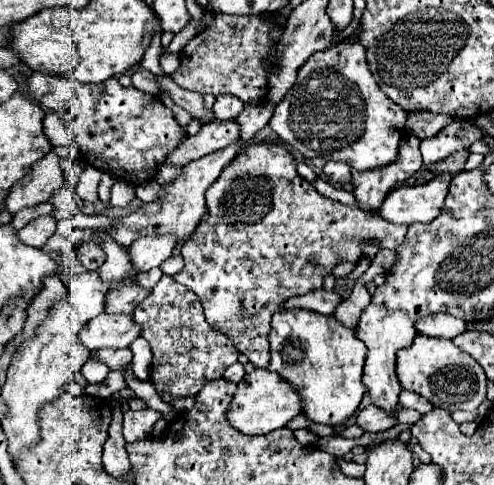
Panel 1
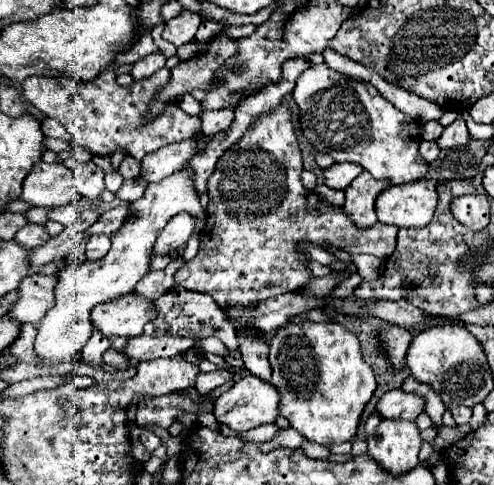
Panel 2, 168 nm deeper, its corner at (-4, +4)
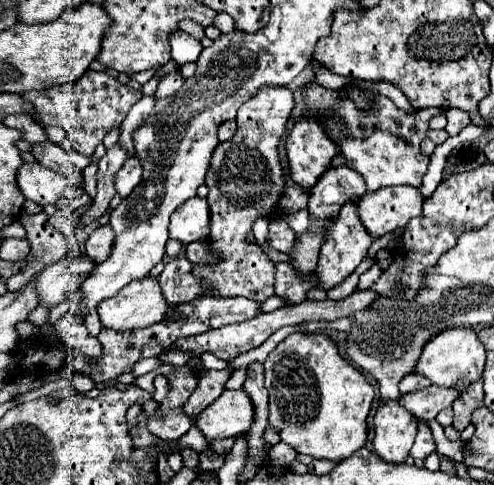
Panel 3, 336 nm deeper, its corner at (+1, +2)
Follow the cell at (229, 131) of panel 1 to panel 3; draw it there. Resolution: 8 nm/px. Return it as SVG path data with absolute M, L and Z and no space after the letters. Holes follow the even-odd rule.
M131 156L131 158L127 160L127 164L123 164L123 168L115 174L115 180L113 180L115 192L117 192L121 198L129 196L129 194L133 192L133 188L139 184L139 180L141 180L141 170L143 170L143 168L139 168L139 160L135 160L135 156Z

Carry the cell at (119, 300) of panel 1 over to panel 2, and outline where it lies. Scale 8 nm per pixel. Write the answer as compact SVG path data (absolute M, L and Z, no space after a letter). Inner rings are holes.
M182 258L172 260L168 264L168 268L160 270L160 272L148 272L136 286L134 294L138 298L148 298L148 300L156 300L160 294L164 294L164 290L172 290L174 288L174 272L176 268L182 266Z

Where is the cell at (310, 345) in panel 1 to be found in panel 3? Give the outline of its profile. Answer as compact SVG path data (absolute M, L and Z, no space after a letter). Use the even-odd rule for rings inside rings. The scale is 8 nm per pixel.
M289 334L265 360L265 388L269 390L269 424L283 442L299 454L341 462L367 444L367 416L373 402L373 388L367 378L345 362L333 340L323 334Z

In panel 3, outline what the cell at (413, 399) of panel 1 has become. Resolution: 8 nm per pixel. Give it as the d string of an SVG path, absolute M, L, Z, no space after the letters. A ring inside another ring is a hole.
M409 374L399 382L401 394L409 394L409 392L415 392L415 390L421 390L421 388L427 388L427 386L431 386L431 380L427 380L421 374Z

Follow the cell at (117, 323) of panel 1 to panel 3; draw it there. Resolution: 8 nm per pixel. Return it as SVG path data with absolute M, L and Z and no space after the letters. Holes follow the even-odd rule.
M147 276L143 280L135 280L131 284L127 284L123 290L119 290L115 296L105 298L103 302L99 302L97 310L101 316L101 324L105 328L113 328L113 330L131 330L131 328L145 328L151 324L157 324L163 320L163 316L167 314L167 300L161 292L161 286L155 278Z

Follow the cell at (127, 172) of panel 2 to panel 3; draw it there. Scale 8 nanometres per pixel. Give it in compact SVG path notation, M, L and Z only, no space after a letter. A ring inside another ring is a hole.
M143 96L131 110L129 110L129 114L127 114L127 118L123 120L123 124L121 124L121 138L119 138L119 142L123 144L123 146L127 146L127 150L133 154L133 140L131 140L131 136L133 136L133 132L135 132L135 128L139 128L139 124L143 124L143 120L151 114L151 108L155 106L155 100L151 100L149 96Z

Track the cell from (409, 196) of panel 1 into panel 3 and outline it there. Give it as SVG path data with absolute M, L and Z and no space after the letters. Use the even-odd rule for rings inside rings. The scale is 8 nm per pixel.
M383 188L379 192L367 192L359 204L357 204L357 214L369 232L371 238L381 238L387 232L403 228L411 218L419 216L421 212L423 198L417 188Z

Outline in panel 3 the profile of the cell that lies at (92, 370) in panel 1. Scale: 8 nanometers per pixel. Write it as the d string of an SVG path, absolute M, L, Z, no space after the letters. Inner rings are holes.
M93 308L91 312L87 312L85 326L87 326L87 330L89 330L89 334L91 334L91 336L97 336L97 334L99 334L99 330L101 330L101 322L99 322L97 308Z

